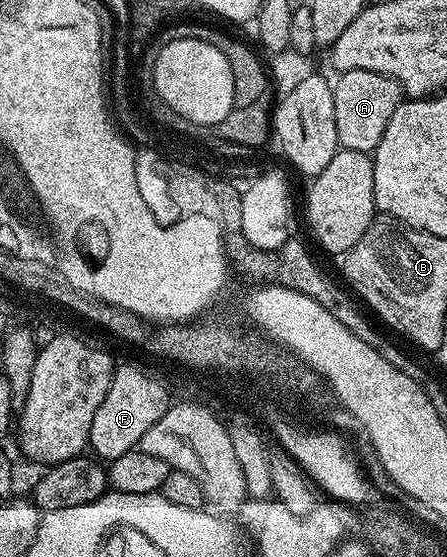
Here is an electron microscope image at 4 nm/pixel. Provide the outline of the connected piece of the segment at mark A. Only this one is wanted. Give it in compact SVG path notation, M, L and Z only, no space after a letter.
M358 69L340 74L336 79L338 81L334 80L332 86L338 146L342 149L372 154L383 139L383 131L387 131L387 123L391 123L391 115L395 115L395 111L401 106L403 100L401 84L379 71Z

